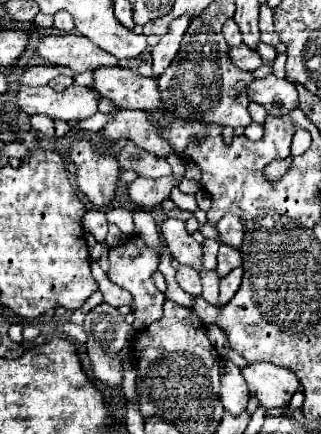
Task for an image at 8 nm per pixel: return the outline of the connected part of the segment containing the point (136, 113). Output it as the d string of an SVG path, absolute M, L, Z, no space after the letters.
M118 110L116 116L106 122L102 128L102 138L110 144L122 140L132 140L142 150L148 150L152 154L158 154L160 158L166 158L168 152L174 152L174 148L156 132L158 128L148 122L148 114L142 110Z

